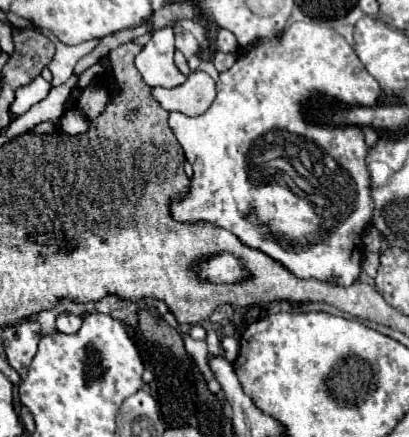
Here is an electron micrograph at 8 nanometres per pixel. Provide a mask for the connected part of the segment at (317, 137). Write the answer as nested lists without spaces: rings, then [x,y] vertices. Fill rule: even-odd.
[[[292,22],[290,26],[288,26],[288,30],[284,30],[280,36],[276,36],[272,42],[268,42],[268,44],[260,44],[260,46],[254,46],[254,48],[250,48],[248,50],[248,54],[244,54],[244,56],[240,56],[236,62],[234,62],[234,66],[230,68],[230,70],[226,70],[226,72],[220,72],[219,78],[216,81],[216,98],[214,102],[212,102],[212,106],[204,112],[204,116],[198,116],[198,118],[186,118],[184,114],[180,114],[180,112],[170,112],[170,120],[168,120],[168,124],[170,124],[170,130],[174,132],[174,136],[178,138],[178,142],[180,142],[180,146],[182,146],[182,150],[184,150],[184,154],[186,154],[186,160],[194,166],[194,176],[190,178],[190,186],[188,186],[188,192],[180,198],[180,200],[170,200],[170,204],[168,204],[168,208],[170,208],[170,214],[172,214],[172,218],[174,220],[178,220],[178,222],[182,222],[182,224],[194,224],[194,222],[210,222],[210,224],[214,224],[214,226],[220,226],[220,228],[226,228],[226,230],[230,230],[232,234],[236,234],[240,240],[242,240],[242,244],[246,244],[246,246],[250,246],[250,248],[256,248],[256,250],[260,250],[260,252],[266,252],[268,256],[272,256],[274,260],[278,260],[280,264],[284,264],[288,270],[292,270],[298,278],[318,278],[318,280],[326,280],[326,282],[332,282],[332,284],[342,284],[342,286],[350,286],[354,280],[358,280],[358,276],[360,276],[360,260],[362,260],[362,236],[364,236],[364,232],[366,232],[366,228],[368,228],[368,224],[370,224],[370,216],[372,216],[372,198],[370,198],[370,188],[368,188],[368,168],[366,168],[366,144],[364,144],[364,136],[362,136],[362,130],[358,128],[358,126],[320,126],[320,124],[312,124],[310,120],[306,120],[306,108],[308,108],[308,104],[312,104],[312,102],[318,102],[318,100],[324,100],[324,102],[338,102],[338,104],[342,104],[342,106],[376,106],[376,102],[378,102],[378,98],[380,98],[380,94],[382,94],[382,90],[380,90],[380,86],[378,86],[378,82],[366,72],[366,68],[362,66],[362,62],[360,62],[360,58],[356,56],[356,52],[354,52],[354,48],[336,32],[336,30],[330,30],[330,28],[320,28],[320,26],[316,26],[316,24],[308,24],[308,22]],[[318,210],[328,210],[330,212],[330,216],[334,218],[334,226],[332,228],[324,228],[324,218],[318,214]]]

